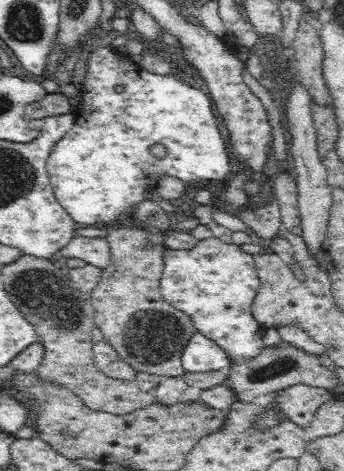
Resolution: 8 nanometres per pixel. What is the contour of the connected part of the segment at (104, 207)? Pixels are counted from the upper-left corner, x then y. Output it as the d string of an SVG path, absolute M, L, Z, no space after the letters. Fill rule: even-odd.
M107 48L97 50L91 56L91 60L89 60L89 68L91 68L91 72L89 72L89 78L87 78L86 89L81 91L79 100L77 100L77 106L74 107L77 111L73 112L73 126L65 132L65 136L61 140L58 140L52 146L52 151L46 162L47 174L54 191L54 196L75 222L78 222L81 226L85 226L87 224L95 224L95 222L111 222L111 220L117 220L123 212L128 212L129 206L141 203L144 200L143 198L145 198L145 192L156 189L158 180L163 175L173 176L183 182L203 180L203 178L205 180L222 180L232 176L233 168L231 166L231 159L229 159L229 153L227 153L227 148L225 148L225 136L223 130L220 128L213 110L213 105L211 105L211 100L207 93L204 94L201 89L181 82L181 80L176 79L172 74L153 74L129 61L128 56L121 55L115 48L112 48L112 50L107 50ZM114 86L125 86L125 90L117 93ZM152 144L163 144L165 146L167 149L165 158L157 159L149 153L149 147Z

